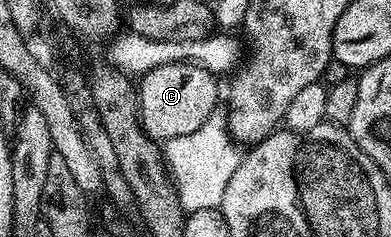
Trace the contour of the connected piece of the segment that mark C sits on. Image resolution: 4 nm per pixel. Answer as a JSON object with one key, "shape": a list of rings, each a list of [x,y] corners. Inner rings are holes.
{"shape":[[[167,64],[154,67],[154,71],[143,74],[138,81],[138,114],[140,127],[145,136],[154,142],[163,143],[178,139],[178,135],[190,135],[210,119],[222,97],[222,89],[216,86],[217,78],[210,72],[190,65]]]}

